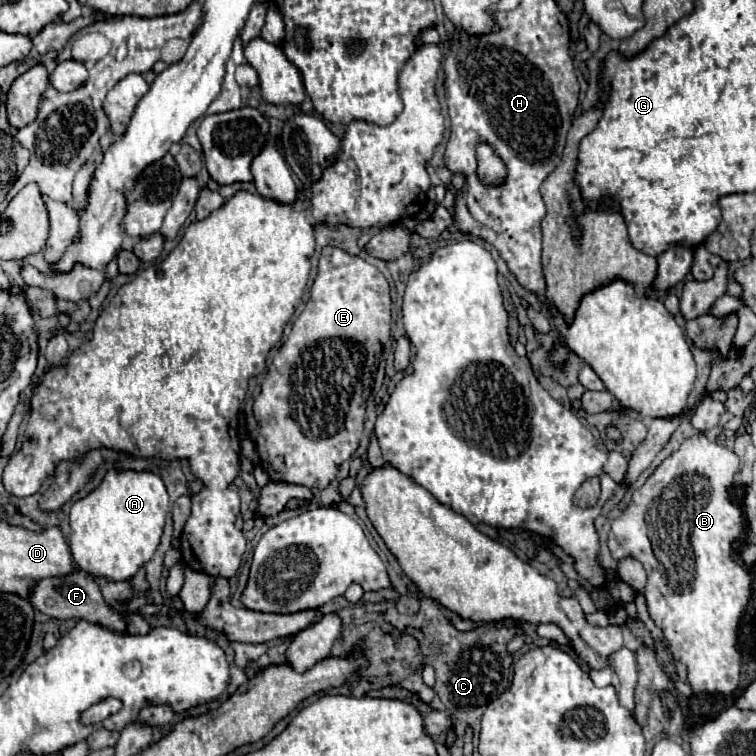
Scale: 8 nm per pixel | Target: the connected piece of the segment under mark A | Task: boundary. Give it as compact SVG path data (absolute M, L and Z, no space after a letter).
M109 471L103 483L71 507L69 547L77 565L107 581L131 579L151 561L169 511L169 495L161 477L137 471Z

